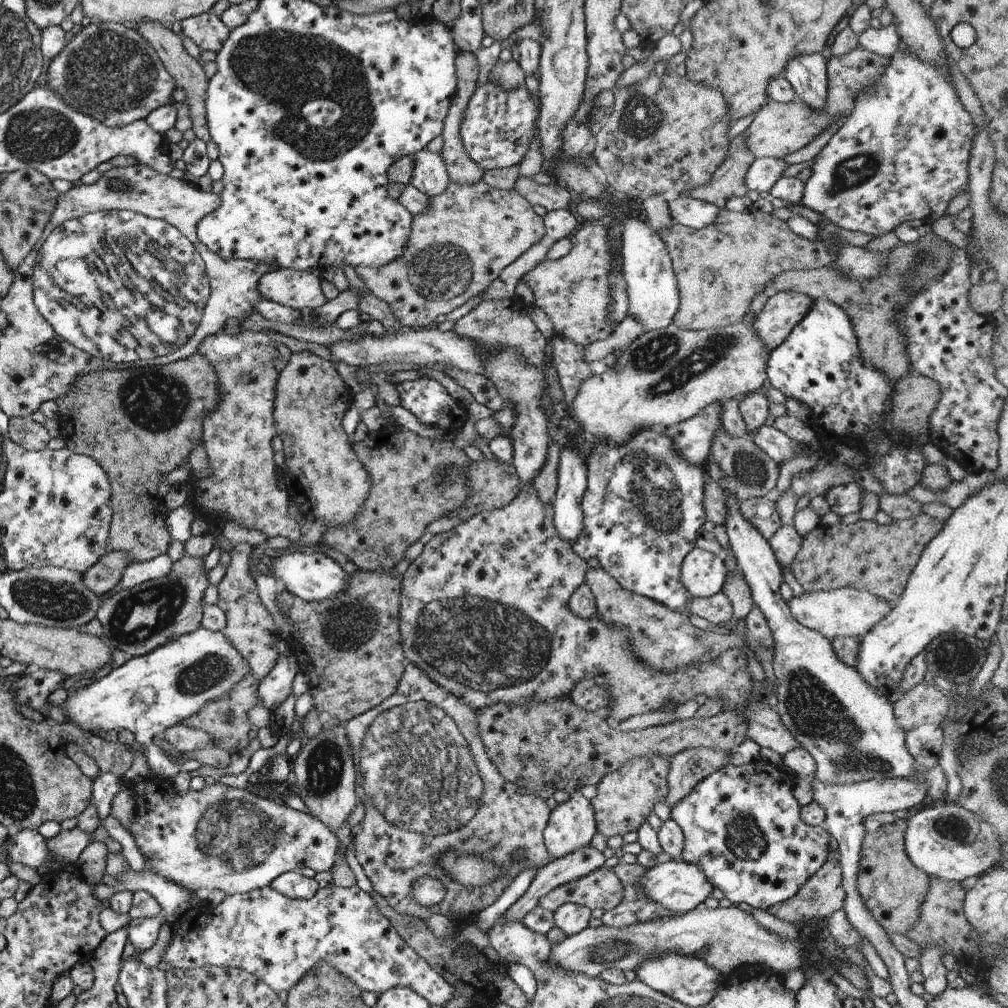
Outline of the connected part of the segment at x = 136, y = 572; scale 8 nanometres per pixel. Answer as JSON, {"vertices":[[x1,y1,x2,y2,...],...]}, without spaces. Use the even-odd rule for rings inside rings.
{"vertices":[[166,554,140,563,129,563,121,574,121,590,129,590,141,582,165,576,169,572,171,564,172,562]]}

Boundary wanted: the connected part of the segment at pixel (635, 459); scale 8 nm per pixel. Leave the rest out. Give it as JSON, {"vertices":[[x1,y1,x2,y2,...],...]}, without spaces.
{"vertices":[[639,428,623,444,605,444,603,438,592,438,585,492,579,502,583,518,579,536,571,542,571,548,584,561,596,561,625,590,684,613,692,596,679,582,679,574,684,556,695,547,698,529,706,521,702,492,707,478,703,467,689,464,675,452,675,444,663,432,664,429]]}

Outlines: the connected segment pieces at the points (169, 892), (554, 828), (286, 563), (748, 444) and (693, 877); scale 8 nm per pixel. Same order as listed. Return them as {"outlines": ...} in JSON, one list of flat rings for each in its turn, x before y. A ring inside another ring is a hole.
{"outlines":[[[128,868,127,872,115,878,106,877,105,882,112,884,115,893,125,890,132,893,137,890,148,892,157,901,162,917,170,925,189,908,192,892,179,888,179,884,173,884,171,880,163,880,162,876,153,874,148,868,143,872,133,872]],[[578,789,572,791,566,801,550,809,547,826,542,832,542,840,547,854,553,859,558,859,570,854,573,850,587,846,596,831,591,802,583,797]],[[287,552,283,556,273,557,270,560,270,566,262,568,262,570,273,578,283,580,285,588,292,595,298,596,304,601,325,600,325,598,333,598,339,592,343,592,347,587,347,574,335,563,329,556,321,552]],[[719,426,711,438,709,457,717,462,723,472,723,480,718,485,731,496,735,496,737,503,753,497,765,497,775,487,779,465,746,436,729,436,723,426]],[[683,860,667,861,645,869,643,876,637,880,637,884,639,884,639,892,643,892,643,896,647,896,647,900,679,914,693,910,697,904,709,897,713,889,705,880,705,876,697,864,687,863]]]}

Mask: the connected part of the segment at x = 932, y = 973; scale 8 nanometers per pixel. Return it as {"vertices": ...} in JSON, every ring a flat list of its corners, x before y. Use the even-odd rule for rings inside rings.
{"vertices":[[927,946,925,950,920,952,919,958,919,972,923,976,922,986,924,991,931,996,939,996,942,990,945,990,945,966,941,962,941,956,945,952,941,952,939,946]]}

